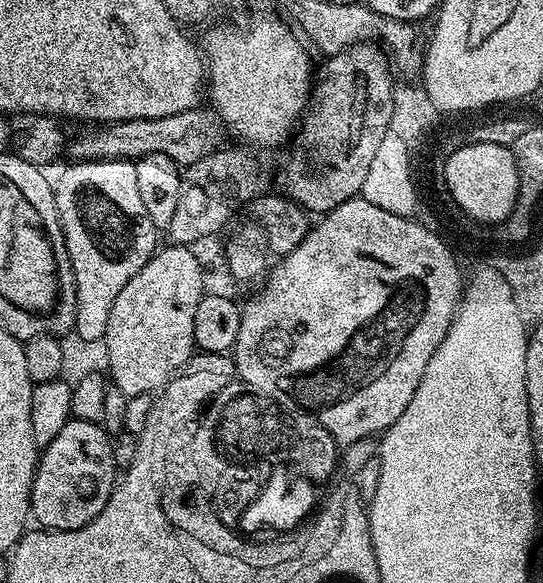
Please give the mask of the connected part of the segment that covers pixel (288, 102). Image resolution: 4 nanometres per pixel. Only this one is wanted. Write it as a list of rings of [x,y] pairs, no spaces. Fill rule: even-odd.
[[[261,20],[246,32],[241,28],[221,27],[225,26],[214,27],[214,32],[203,43],[203,56],[207,61],[207,100],[214,104],[212,107],[216,115],[225,124],[229,123],[243,139],[250,140],[245,142],[258,144],[253,145],[258,149],[273,148],[276,144],[283,143],[292,132],[294,135],[308,105],[315,83],[315,64],[313,68],[309,61],[310,49],[306,41],[281,20]]]

